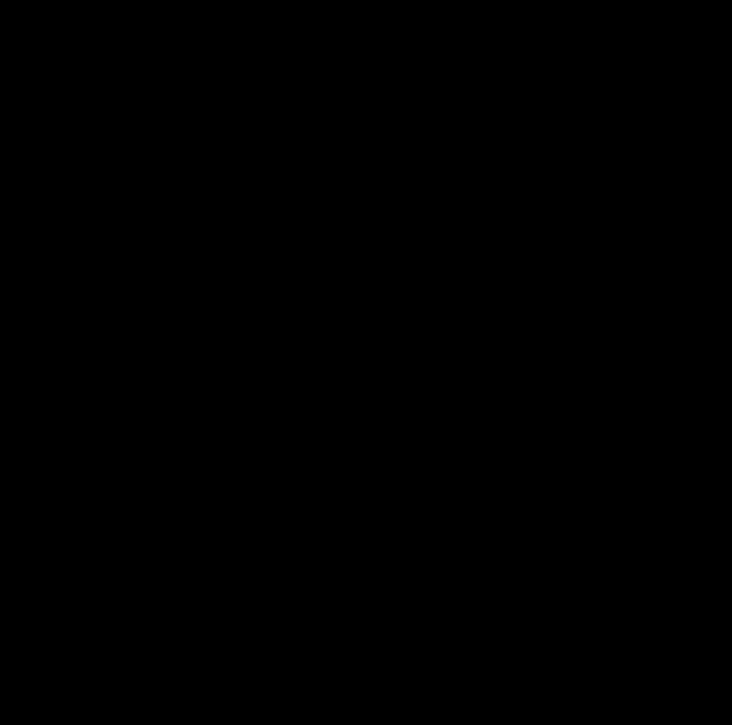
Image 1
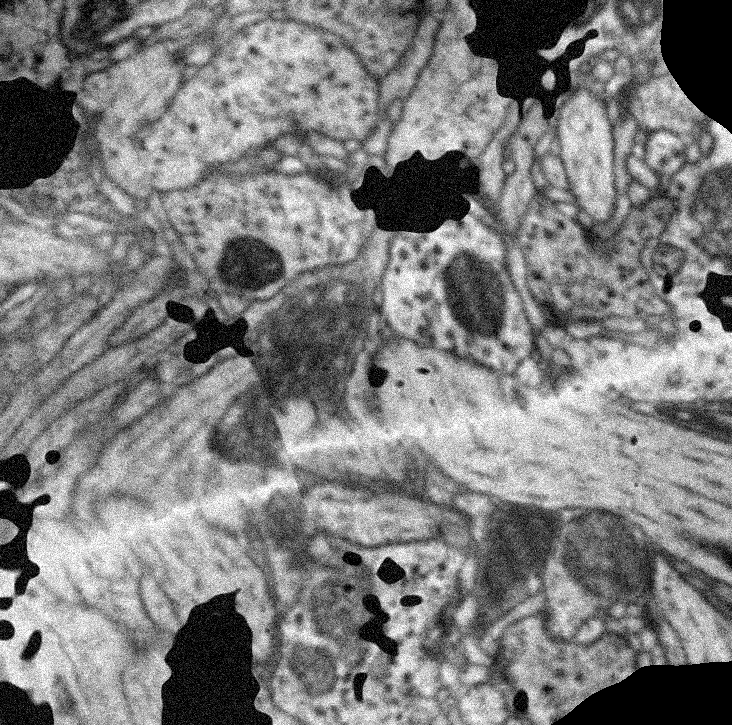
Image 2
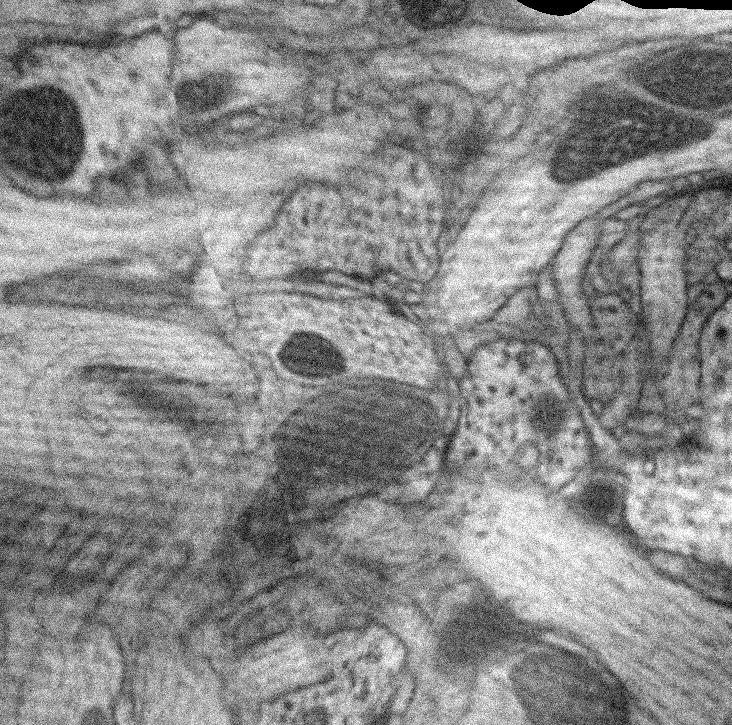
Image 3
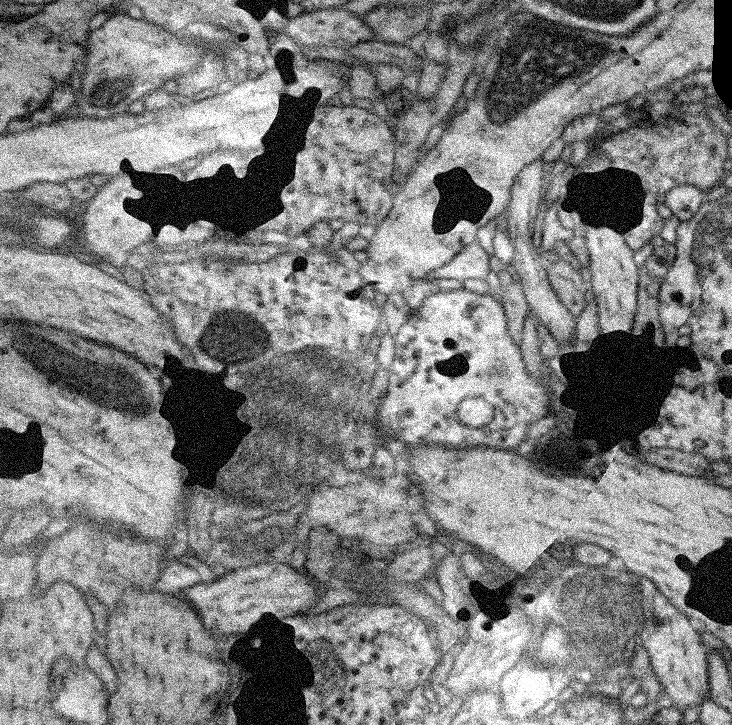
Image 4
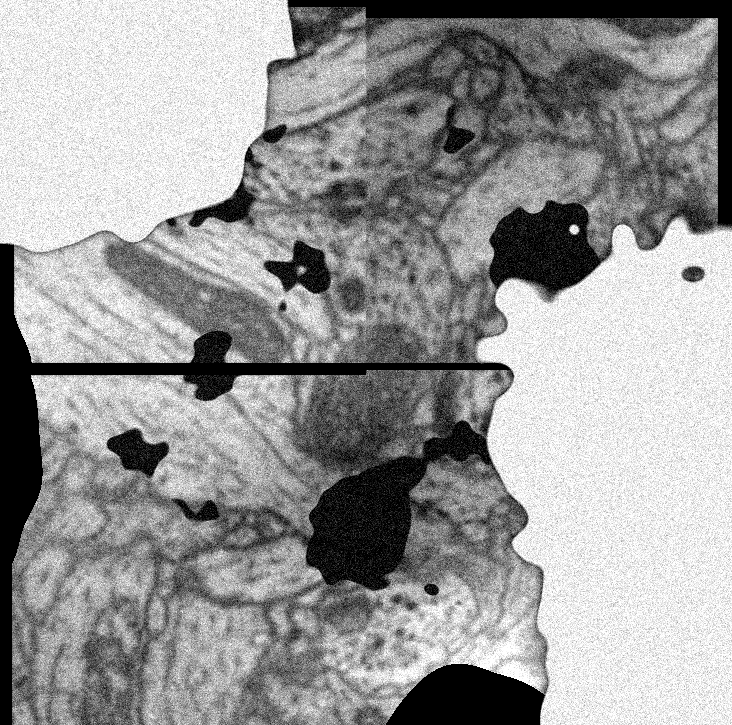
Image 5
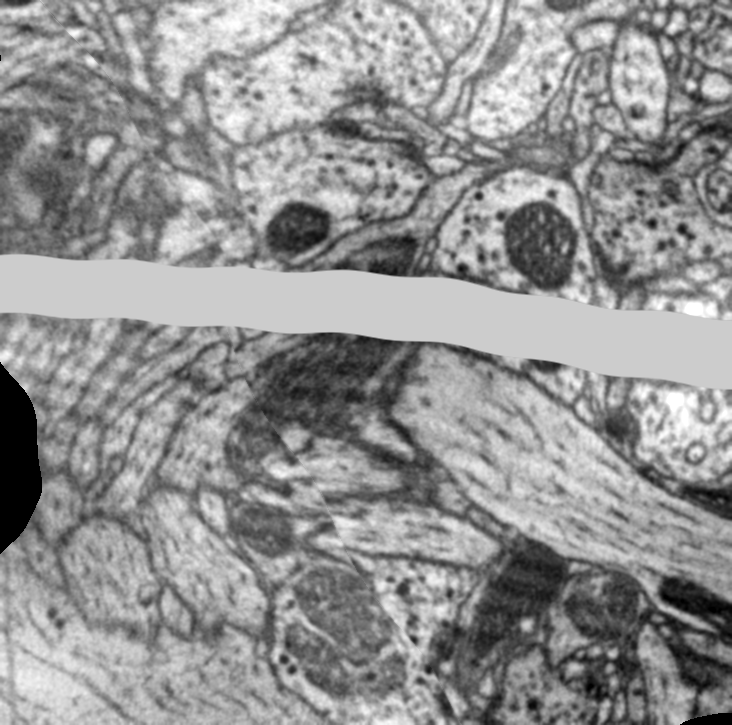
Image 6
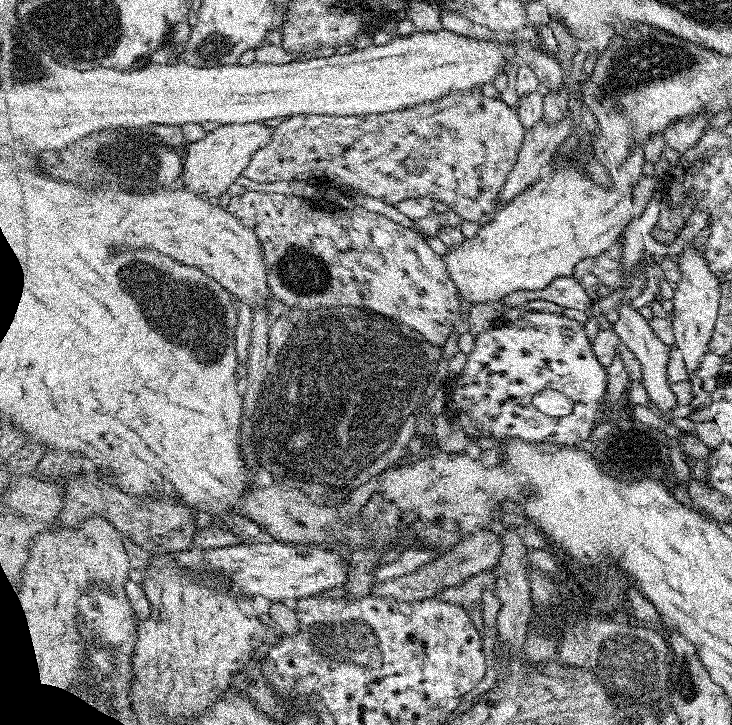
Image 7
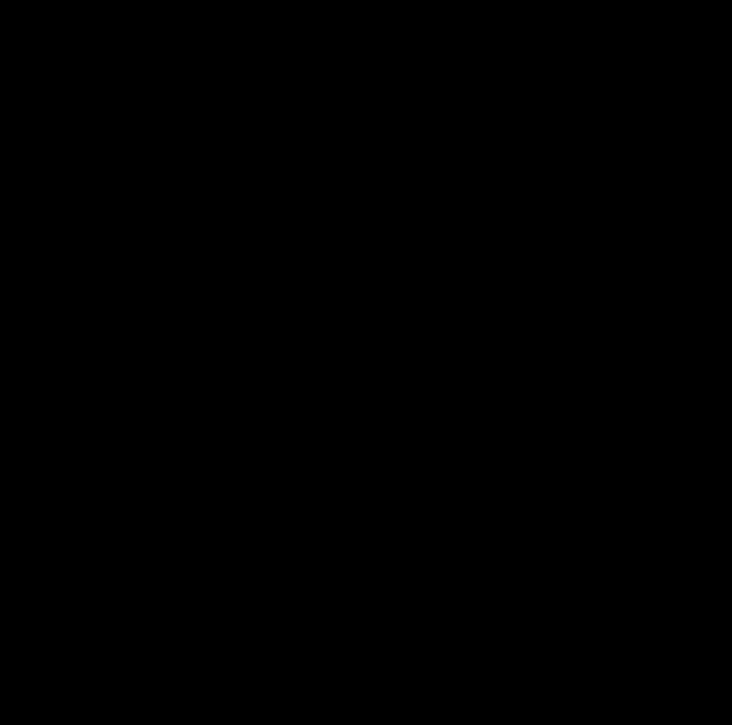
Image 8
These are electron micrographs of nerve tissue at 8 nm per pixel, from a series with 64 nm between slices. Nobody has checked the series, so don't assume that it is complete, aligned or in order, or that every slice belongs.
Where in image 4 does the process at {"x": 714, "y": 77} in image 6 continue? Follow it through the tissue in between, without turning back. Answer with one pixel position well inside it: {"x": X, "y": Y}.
{"x": 684, "y": 202}

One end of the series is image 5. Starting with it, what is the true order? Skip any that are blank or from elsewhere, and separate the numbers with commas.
5, 7, 4, 3, 2, 6

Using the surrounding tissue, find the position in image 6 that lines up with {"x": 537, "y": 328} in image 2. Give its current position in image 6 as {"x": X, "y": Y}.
{"x": 603, "y": 277}

